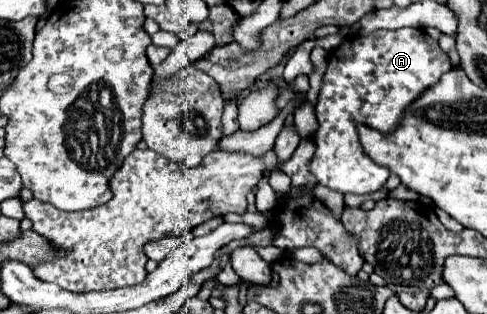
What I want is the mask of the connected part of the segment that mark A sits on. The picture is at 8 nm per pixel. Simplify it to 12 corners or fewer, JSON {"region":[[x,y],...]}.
{"region":[[423,29],[349,35],[323,75],[311,173],[375,193],[357,123],[391,135],[451,69]]}

